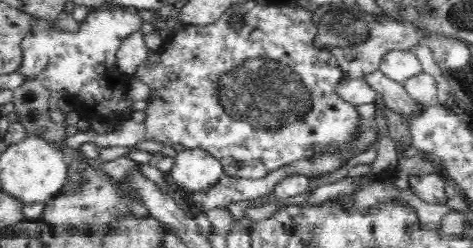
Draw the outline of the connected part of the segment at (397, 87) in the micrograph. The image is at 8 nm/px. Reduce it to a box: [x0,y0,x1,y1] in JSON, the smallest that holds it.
[364,70,422,118]

